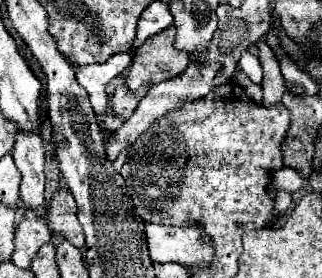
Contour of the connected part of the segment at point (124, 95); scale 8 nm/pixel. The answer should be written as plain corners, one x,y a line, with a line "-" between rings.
123,84
123,86
117,86
117,90
115,90
113,96
111,96
111,108
113,108
113,112
115,112
117,116
129,118
129,116
135,112
135,108
137,108
141,96
147,92
147,88
151,88
151,86
143,86
141,90
131,92
125,84

